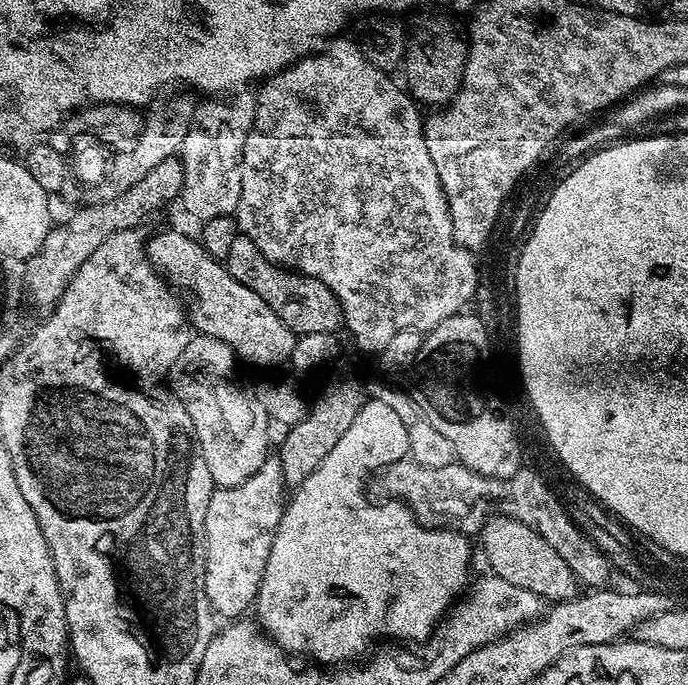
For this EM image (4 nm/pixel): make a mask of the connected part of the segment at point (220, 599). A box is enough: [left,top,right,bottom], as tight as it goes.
[203,458,286,618]

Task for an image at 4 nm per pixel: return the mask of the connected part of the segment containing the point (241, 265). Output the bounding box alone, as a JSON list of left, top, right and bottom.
[226,234,341,336]

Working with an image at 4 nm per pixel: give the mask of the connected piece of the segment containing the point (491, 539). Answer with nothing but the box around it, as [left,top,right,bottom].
[478,514,577,602]

